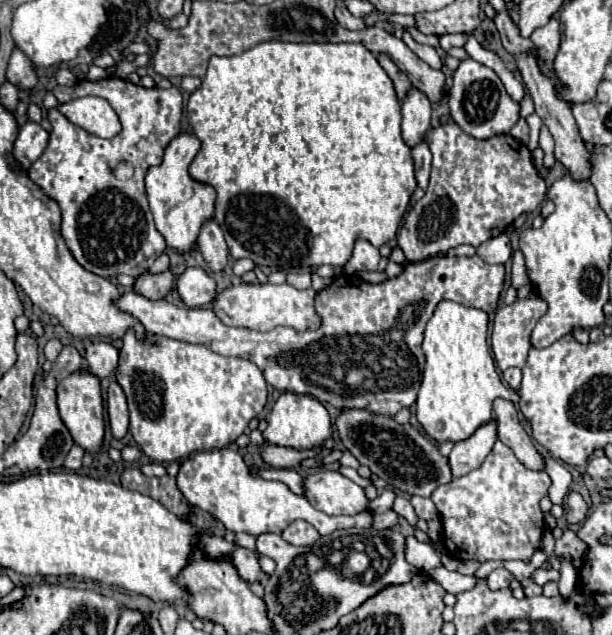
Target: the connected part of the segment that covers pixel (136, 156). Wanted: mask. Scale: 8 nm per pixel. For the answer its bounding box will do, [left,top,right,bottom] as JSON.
[28,77,182,279]

